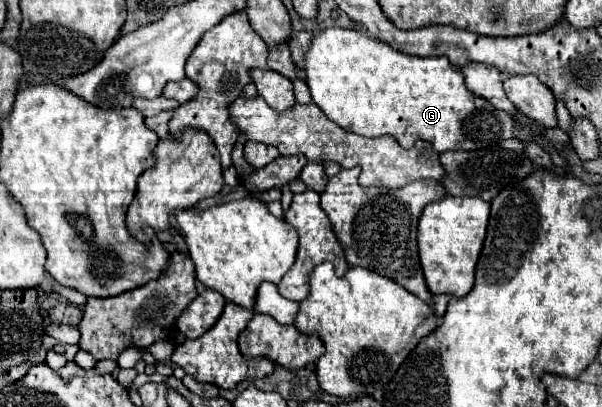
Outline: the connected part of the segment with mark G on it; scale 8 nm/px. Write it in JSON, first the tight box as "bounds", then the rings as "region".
{"bounds":[305,27,513,153],"region":[[[333,27],[315,33],[311,49],[305,55],[305,65],[315,105],[345,131],[365,137],[391,135],[403,149],[411,149],[417,141],[429,141],[437,153],[483,149],[513,137],[513,119],[495,109],[487,99],[473,95],[465,87],[465,75],[447,57],[411,57],[353,29]]]}

